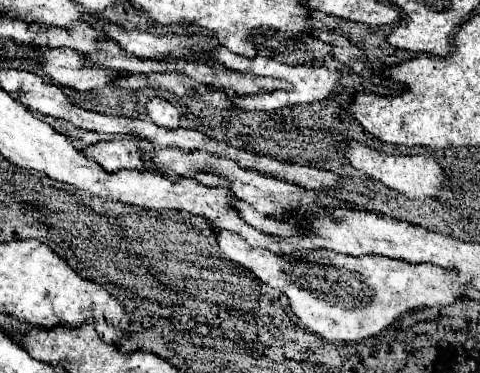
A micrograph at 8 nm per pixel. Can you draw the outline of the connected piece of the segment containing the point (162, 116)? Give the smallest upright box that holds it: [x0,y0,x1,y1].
[145,97,179,129]

